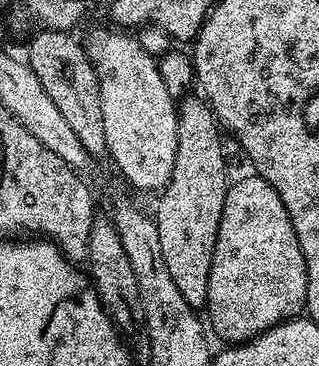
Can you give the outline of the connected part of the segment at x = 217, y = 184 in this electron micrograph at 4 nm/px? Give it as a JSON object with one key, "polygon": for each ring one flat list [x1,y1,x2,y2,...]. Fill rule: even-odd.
{"polygon":[[188,94,179,101,176,117,178,118,178,152,170,182,159,193,160,201,156,204,154,219,158,226,158,242,162,246,162,258,166,261,166,270,174,278,174,286,186,298,194,309,200,310,207,305,208,287,210,286,210,262,214,258,214,242,218,238,218,226,222,222,222,206,230,187,228,164,224,161,224,144,220,141,222,129,216,123,216,115,208,106,208,101,199,95]]}

